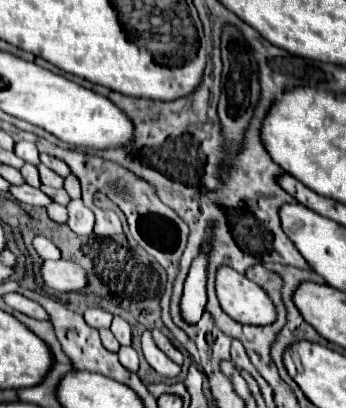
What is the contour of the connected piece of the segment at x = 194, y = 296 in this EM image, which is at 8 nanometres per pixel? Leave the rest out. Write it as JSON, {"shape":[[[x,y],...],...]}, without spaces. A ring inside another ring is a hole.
{"shape":[[[199,256],[195,264],[189,270],[189,276],[185,280],[183,296],[181,296],[181,318],[187,324],[197,324],[201,320],[201,314],[207,304],[207,294],[205,294],[205,262],[207,256]]]}

